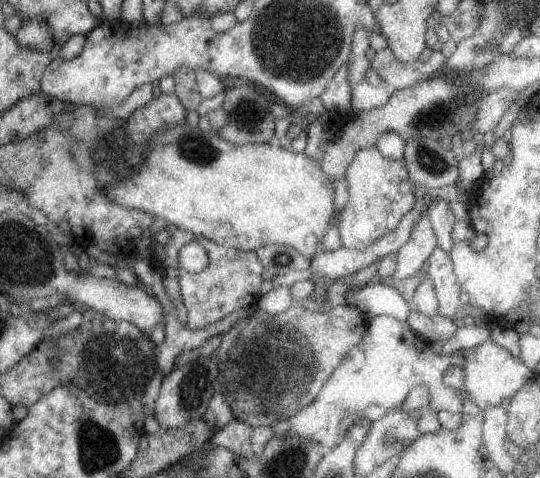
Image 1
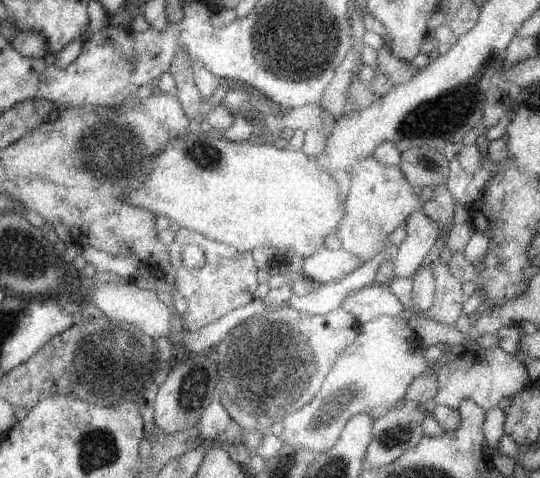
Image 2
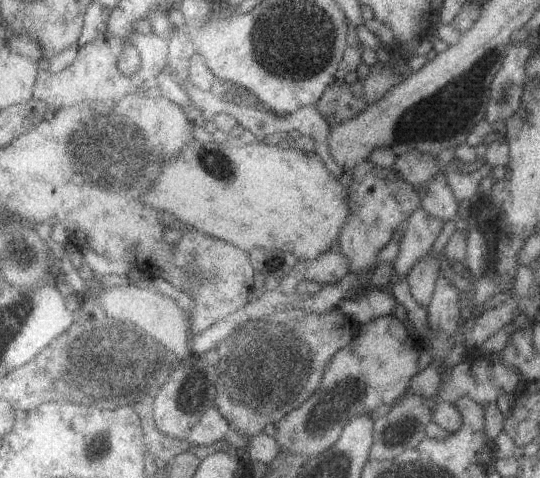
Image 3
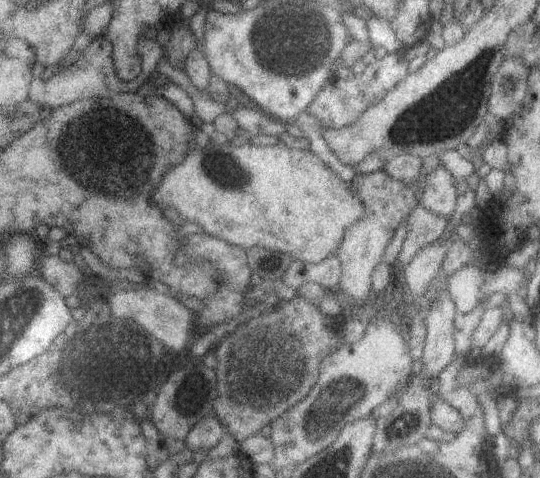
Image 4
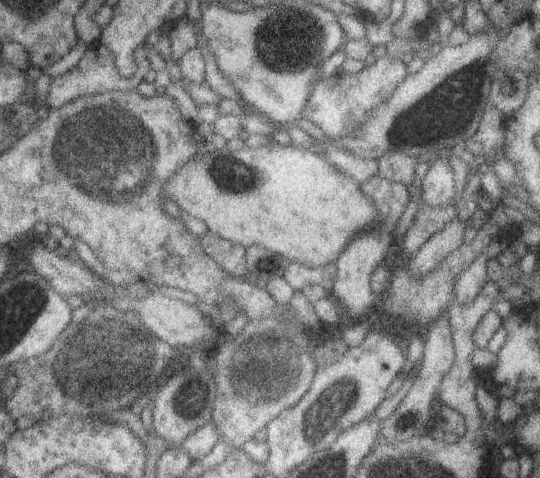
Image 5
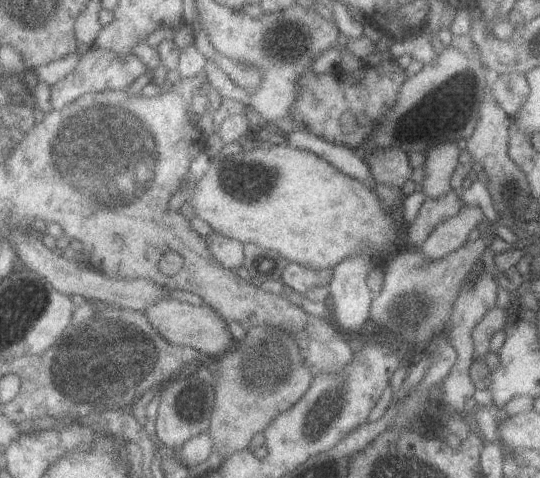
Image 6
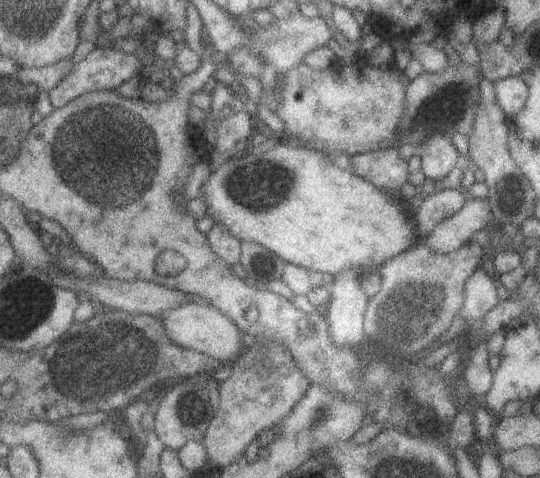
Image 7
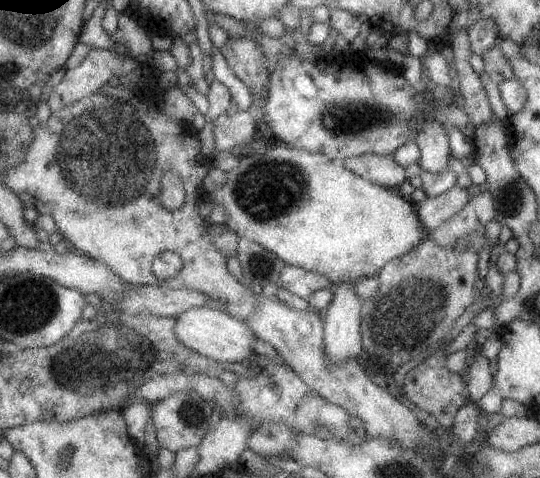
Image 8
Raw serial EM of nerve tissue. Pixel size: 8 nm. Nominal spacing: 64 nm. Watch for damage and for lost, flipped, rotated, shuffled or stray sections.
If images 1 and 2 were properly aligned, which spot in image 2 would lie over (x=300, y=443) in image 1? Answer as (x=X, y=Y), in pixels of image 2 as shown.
(x=300, y=443)

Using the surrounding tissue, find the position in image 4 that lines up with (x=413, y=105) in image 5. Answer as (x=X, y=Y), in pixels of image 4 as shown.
(x=413, y=105)

